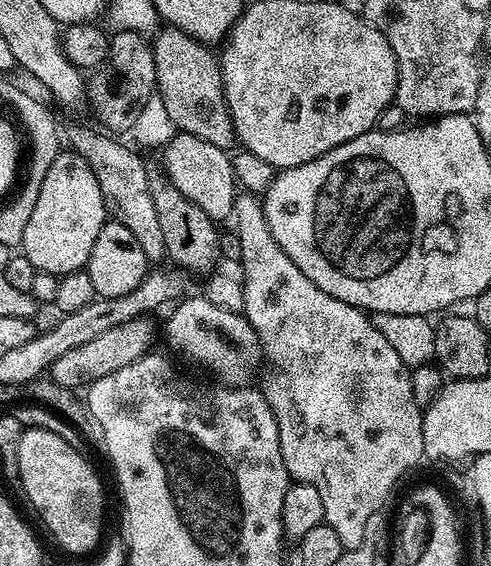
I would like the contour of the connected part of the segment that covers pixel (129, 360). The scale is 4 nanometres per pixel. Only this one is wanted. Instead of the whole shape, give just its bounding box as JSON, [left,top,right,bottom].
[50,317,156,389]

